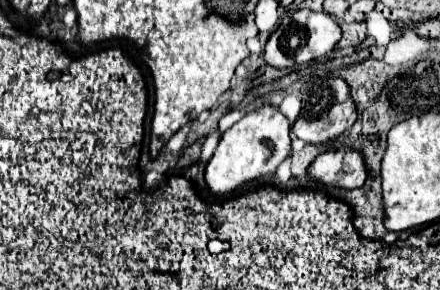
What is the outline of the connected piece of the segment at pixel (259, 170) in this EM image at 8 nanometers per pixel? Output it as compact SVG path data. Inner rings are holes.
M264 103L256 111L244 115L226 133L206 165L206 183L214 195L226 195L240 189L244 183L270 177L276 167L290 153L290 123L282 111L270 103Z

